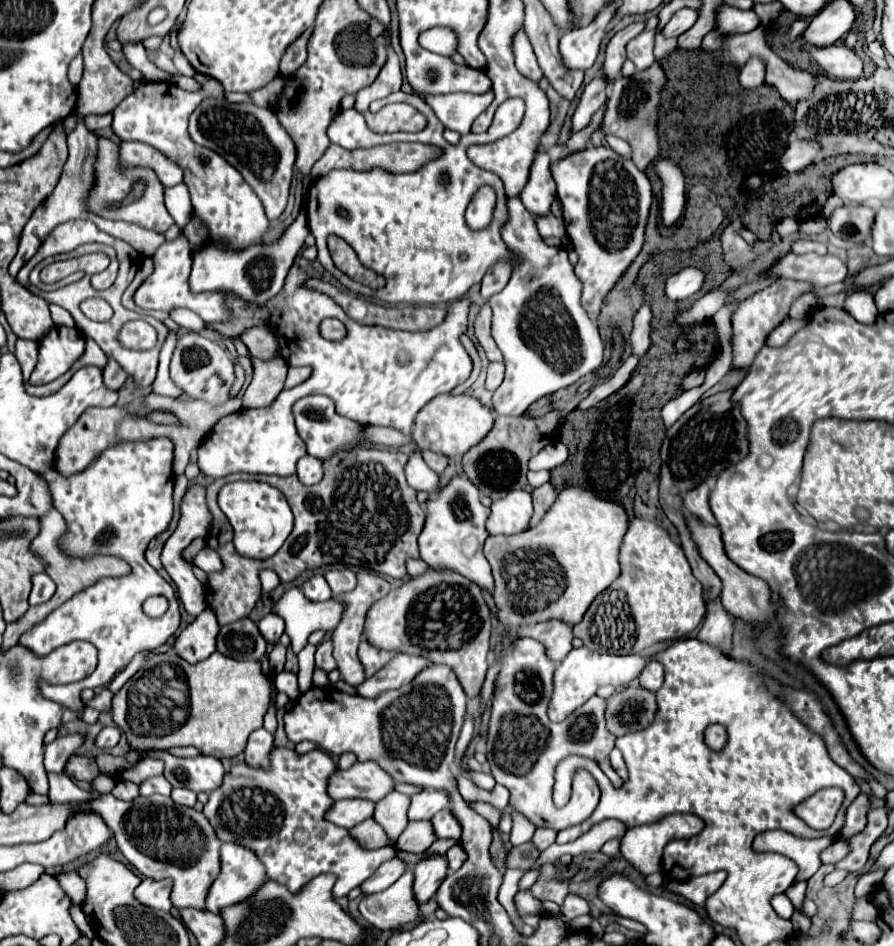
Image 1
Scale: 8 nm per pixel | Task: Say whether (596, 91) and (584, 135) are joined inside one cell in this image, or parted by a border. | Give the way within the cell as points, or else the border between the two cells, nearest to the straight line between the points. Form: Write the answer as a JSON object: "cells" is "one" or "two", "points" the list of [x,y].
{"cells":"two","points":[[574,132],[582,131],[582,129],[588,127],[593,116],[600,109],[605,108]]}

